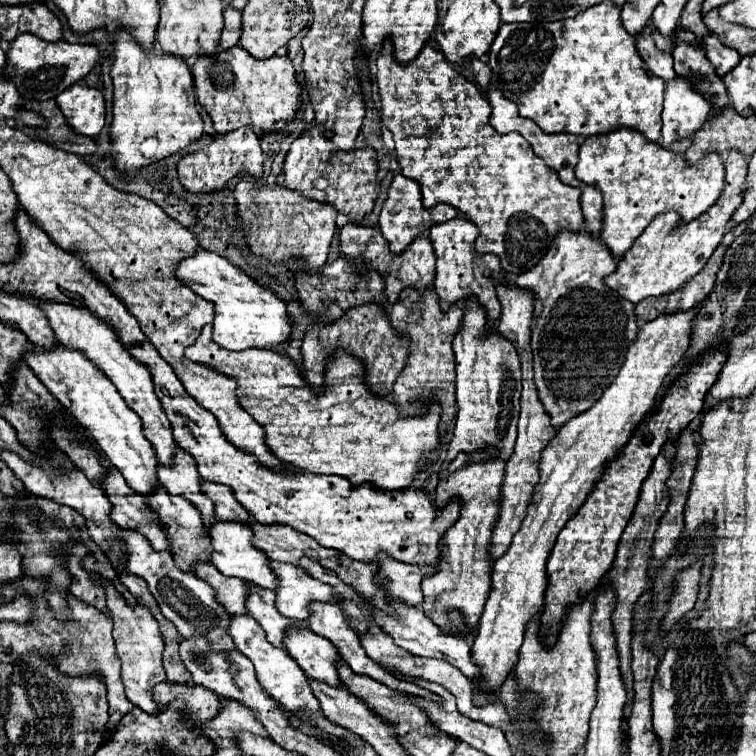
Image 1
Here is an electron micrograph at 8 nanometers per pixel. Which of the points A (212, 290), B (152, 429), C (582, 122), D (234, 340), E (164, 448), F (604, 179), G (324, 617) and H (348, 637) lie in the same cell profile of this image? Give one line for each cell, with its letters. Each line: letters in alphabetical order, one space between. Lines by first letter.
A D
B E
C
F
G H

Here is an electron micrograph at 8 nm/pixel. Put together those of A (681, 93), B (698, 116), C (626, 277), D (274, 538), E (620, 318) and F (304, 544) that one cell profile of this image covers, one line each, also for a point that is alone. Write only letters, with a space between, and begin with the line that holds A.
A B
C
D F
E

